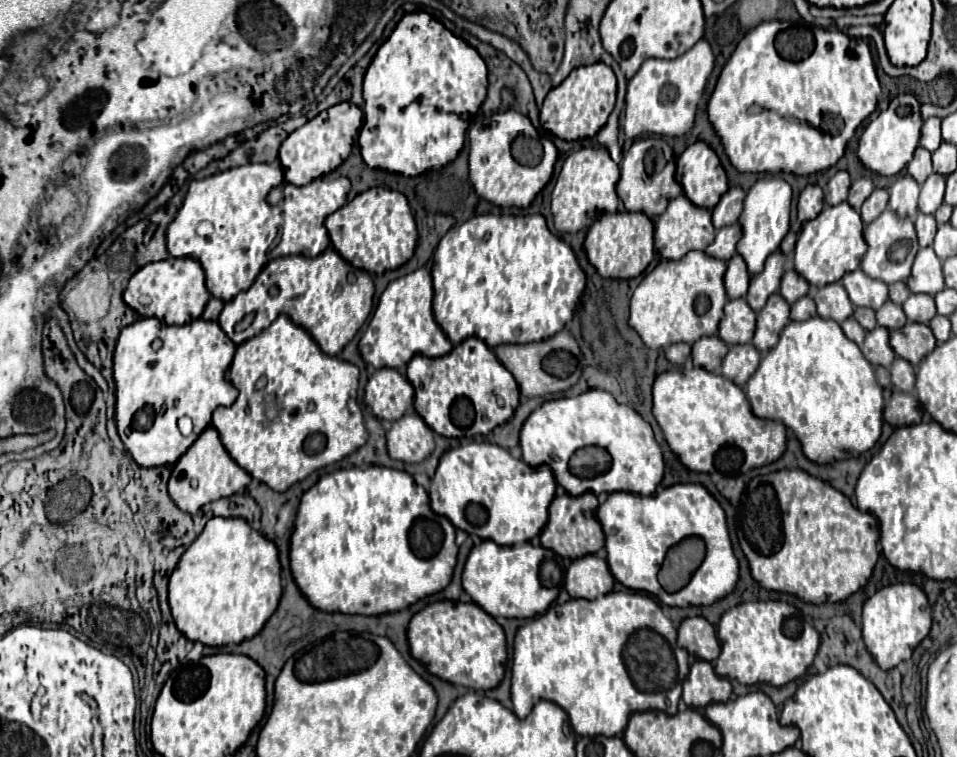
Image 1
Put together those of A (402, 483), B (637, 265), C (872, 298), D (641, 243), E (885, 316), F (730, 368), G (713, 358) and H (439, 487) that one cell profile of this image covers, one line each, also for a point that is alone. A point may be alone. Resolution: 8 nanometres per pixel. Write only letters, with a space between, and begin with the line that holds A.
A
B D
C
E
F
G
H

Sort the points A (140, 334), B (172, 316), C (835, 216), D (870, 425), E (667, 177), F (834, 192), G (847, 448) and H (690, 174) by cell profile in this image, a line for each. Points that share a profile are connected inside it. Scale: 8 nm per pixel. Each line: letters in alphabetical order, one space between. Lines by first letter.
A
B
C
D G
E
F
H

